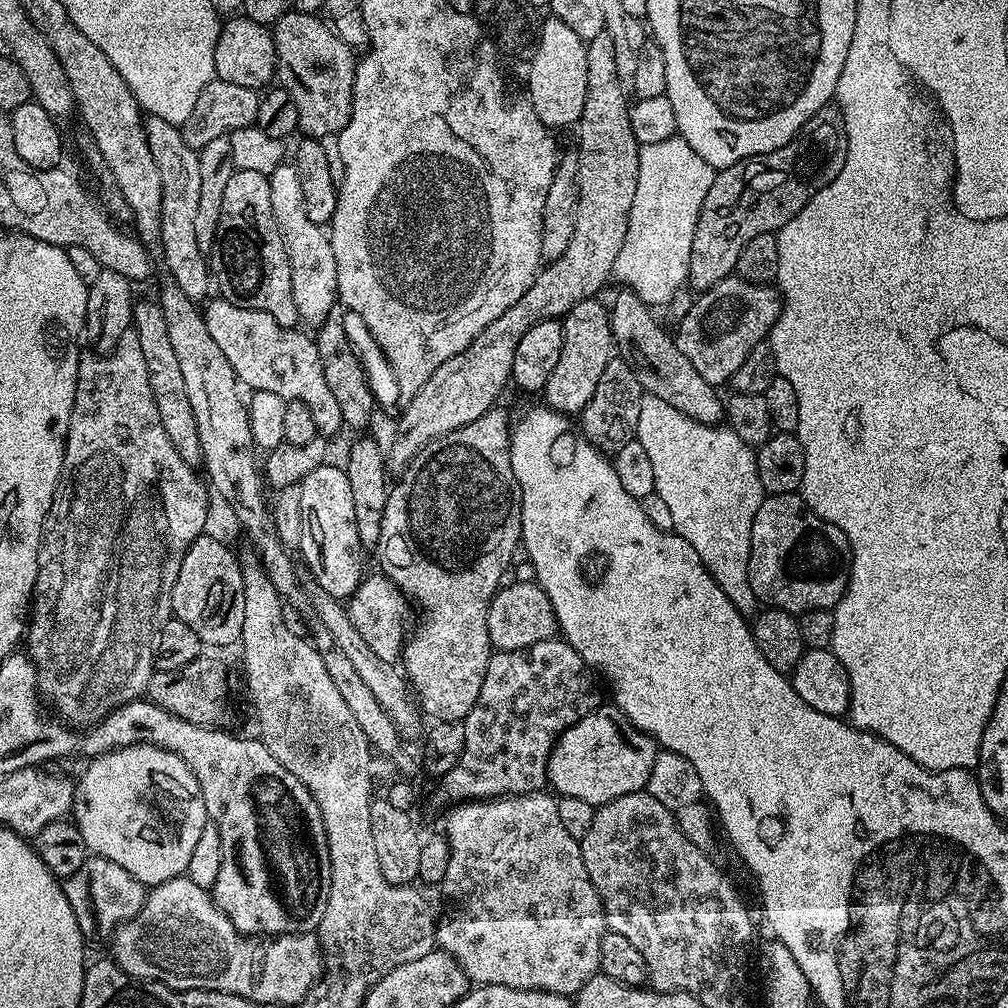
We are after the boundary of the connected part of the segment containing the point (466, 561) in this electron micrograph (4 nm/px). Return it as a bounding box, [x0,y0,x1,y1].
[378,410,522,722]

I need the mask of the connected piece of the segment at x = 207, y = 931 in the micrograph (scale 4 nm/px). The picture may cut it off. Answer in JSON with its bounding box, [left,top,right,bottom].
[110,875,322,1006]

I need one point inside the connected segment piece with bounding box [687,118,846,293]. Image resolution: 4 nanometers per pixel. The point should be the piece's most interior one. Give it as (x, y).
(757, 195)

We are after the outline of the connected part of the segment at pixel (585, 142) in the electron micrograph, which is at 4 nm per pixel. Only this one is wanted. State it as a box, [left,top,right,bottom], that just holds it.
[524,32,640,322]

